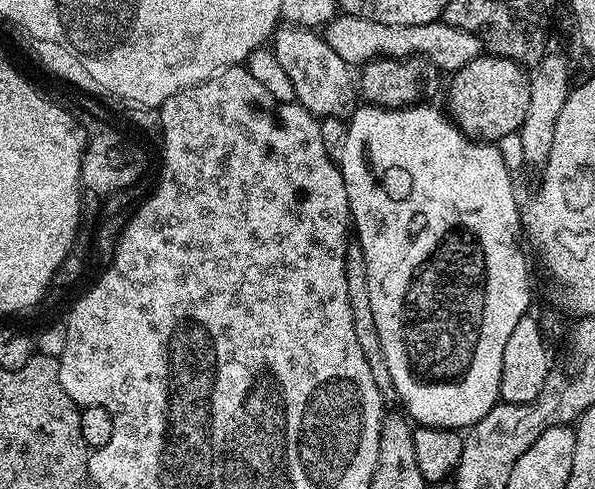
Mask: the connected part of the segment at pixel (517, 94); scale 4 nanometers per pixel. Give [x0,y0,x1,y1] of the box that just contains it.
[446,55,530,143]

